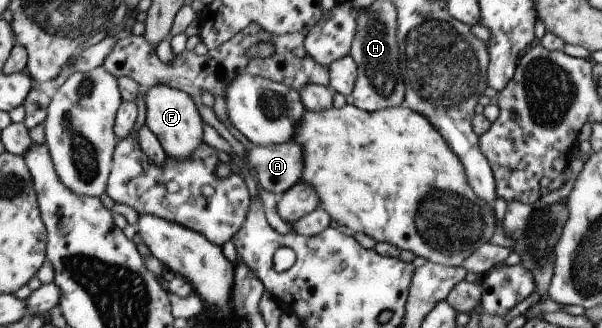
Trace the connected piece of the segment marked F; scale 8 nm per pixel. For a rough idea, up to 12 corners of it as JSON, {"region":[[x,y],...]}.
{"region":[[165,84],[145,91],[144,123],[166,155],[190,158],[203,124],[194,99]]}

